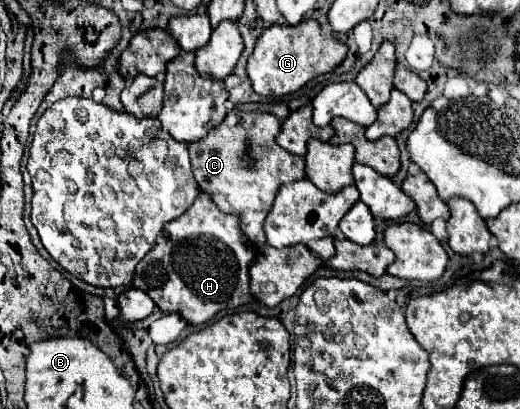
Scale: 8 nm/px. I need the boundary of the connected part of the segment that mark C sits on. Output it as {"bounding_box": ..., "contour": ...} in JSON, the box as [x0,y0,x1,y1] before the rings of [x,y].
{"bounding_box":[188,110,304,248],"contour":[[[230,110],[226,114],[226,118],[214,128],[210,130],[210,134],[206,134],[206,138],[188,144],[190,150],[190,160],[192,160],[192,170],[194,170],[194,178],[200,186],[202,192],[208,192],[212,202],[224,212],[224,214],[234,214],[240,218],[240,230],[242,234],[258,248],[262,248],[266,244],[264,238],[264,218],[272,208],[272,202],[276,198],[276,192],[282,184],[294,182],[304,178],[304,158],[302,156],[294,156],[286,150],[282,150],[274,138],[280,132],[280,120],[274,114],[266,114],[266,112],[242,112],[242,110]]]}

